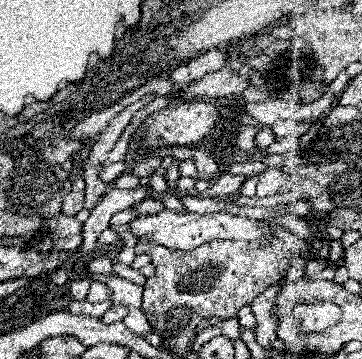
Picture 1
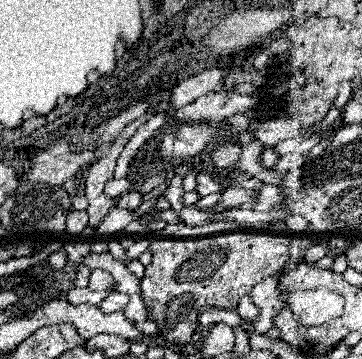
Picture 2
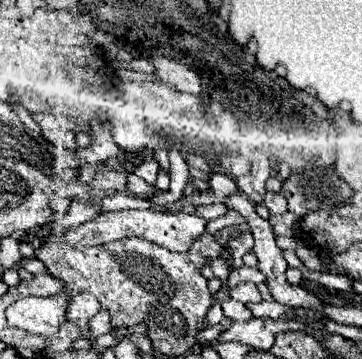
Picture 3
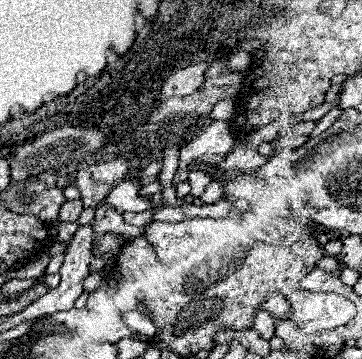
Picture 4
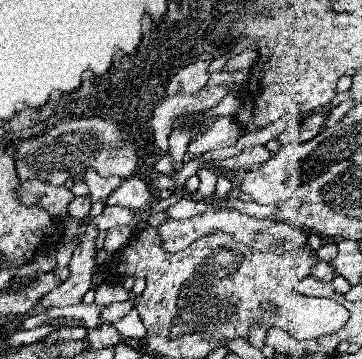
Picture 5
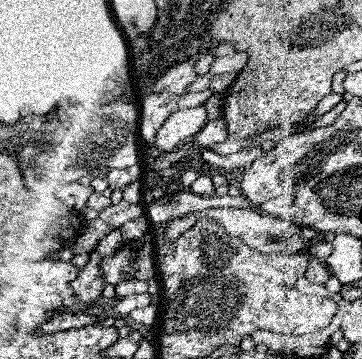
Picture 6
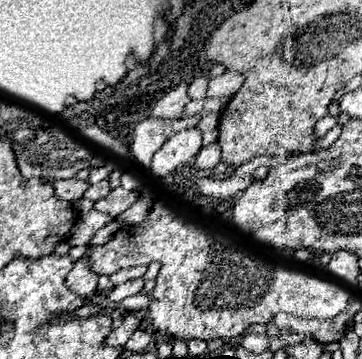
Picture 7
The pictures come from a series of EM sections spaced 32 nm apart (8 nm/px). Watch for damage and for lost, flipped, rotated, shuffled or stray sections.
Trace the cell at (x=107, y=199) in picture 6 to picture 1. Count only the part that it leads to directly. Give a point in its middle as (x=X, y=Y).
(x=73, y=203)

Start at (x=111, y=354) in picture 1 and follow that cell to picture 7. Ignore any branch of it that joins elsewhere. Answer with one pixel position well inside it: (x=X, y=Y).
(x=142, y=341)

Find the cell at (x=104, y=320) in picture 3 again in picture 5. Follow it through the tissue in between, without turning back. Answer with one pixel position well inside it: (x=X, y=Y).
(x=257, y=334)

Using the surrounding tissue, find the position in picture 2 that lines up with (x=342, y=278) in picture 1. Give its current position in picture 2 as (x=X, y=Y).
(x=341, y=265)

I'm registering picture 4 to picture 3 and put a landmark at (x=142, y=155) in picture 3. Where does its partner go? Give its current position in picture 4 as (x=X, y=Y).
(x=203, y=162)

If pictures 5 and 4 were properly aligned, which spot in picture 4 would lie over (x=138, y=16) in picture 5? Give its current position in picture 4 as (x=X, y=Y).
(x=131, y=21)

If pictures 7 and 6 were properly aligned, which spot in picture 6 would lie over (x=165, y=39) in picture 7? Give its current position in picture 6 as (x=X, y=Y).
(x=168, y=17)

